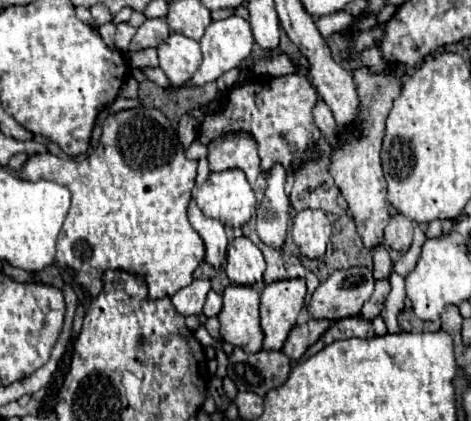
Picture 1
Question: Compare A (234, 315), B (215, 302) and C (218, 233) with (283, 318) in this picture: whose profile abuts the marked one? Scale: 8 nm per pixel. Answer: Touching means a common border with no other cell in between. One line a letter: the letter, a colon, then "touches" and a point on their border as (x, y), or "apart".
A: touches (259, 320)
B: apart
C: apart

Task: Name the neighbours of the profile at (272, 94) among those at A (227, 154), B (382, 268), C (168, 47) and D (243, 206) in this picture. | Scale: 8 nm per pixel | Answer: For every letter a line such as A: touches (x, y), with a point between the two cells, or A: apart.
A: touches (252, 139)
B: apart
C: apart
D: apart

